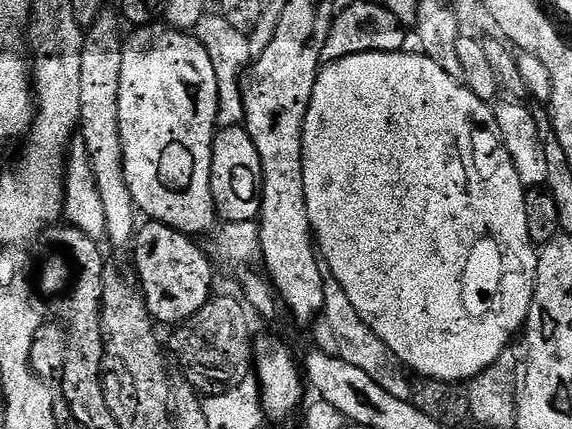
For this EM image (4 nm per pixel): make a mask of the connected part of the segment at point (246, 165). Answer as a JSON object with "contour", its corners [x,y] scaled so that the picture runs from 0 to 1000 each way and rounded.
{"contour":[[[430,294],[383,296],[374,308],[369,329],[369,448],[381,508],[392,522],[451,513],[460,476],[456,366],[449,366],[449,338],[442,338],[442,319],[435,319]]]}

